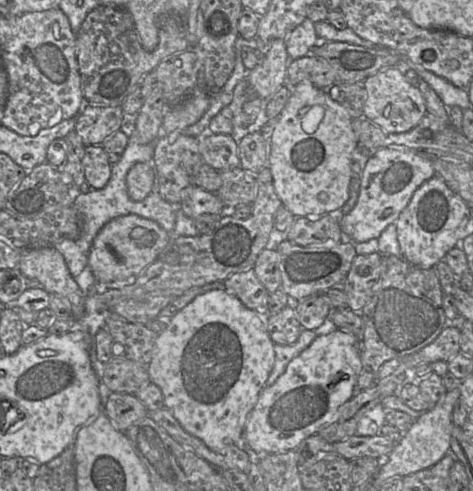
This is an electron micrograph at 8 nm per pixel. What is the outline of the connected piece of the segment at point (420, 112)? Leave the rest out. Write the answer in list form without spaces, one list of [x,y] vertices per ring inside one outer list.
[[[398,68],[384,69],[363,81],[367,92],[364,118],[390,133],[403,133],[415,128],[427,114],[424,97],[419,88],[411,85]]]

